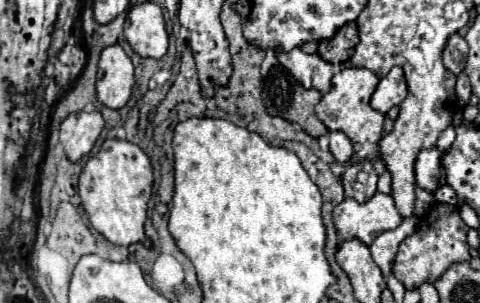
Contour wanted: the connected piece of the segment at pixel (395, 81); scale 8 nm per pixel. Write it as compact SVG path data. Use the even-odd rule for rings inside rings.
M392 67L390 73L380 79L370 99L370 105L380 113L388 113L392 107L400 105L406 99L406 95L408 95L408 89L406 89L404 71L400 67Z

